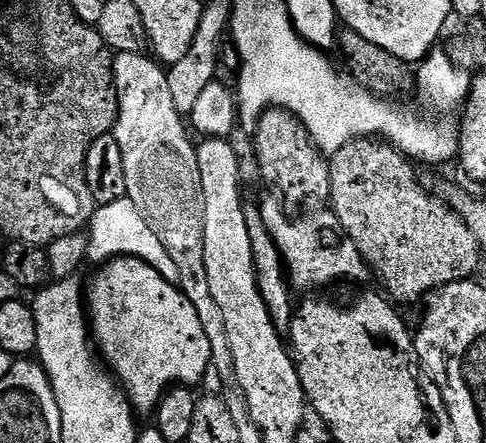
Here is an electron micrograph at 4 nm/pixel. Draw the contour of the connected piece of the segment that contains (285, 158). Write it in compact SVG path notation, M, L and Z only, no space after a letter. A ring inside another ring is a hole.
M283 108L270 109L258 119L252 135L254 152L258 155L258 168L263 178L279 192L277 195L287 209L314 210L329 201L330 161L314 145L308 130L293 114Z

